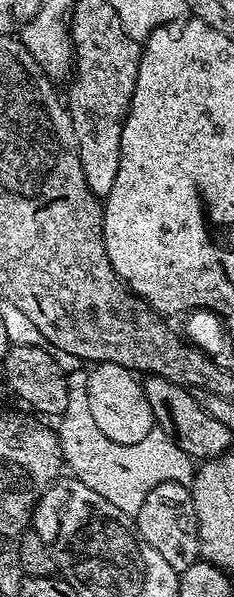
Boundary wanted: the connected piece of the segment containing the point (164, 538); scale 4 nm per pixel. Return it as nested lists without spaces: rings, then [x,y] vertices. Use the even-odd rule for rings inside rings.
[[[163,482],[147,495],[135,517],[137,531],[152,548],[163,554],[164,560],[179,573],[198,562],[198,519],[194,509],[192,492],[181,483]]]

